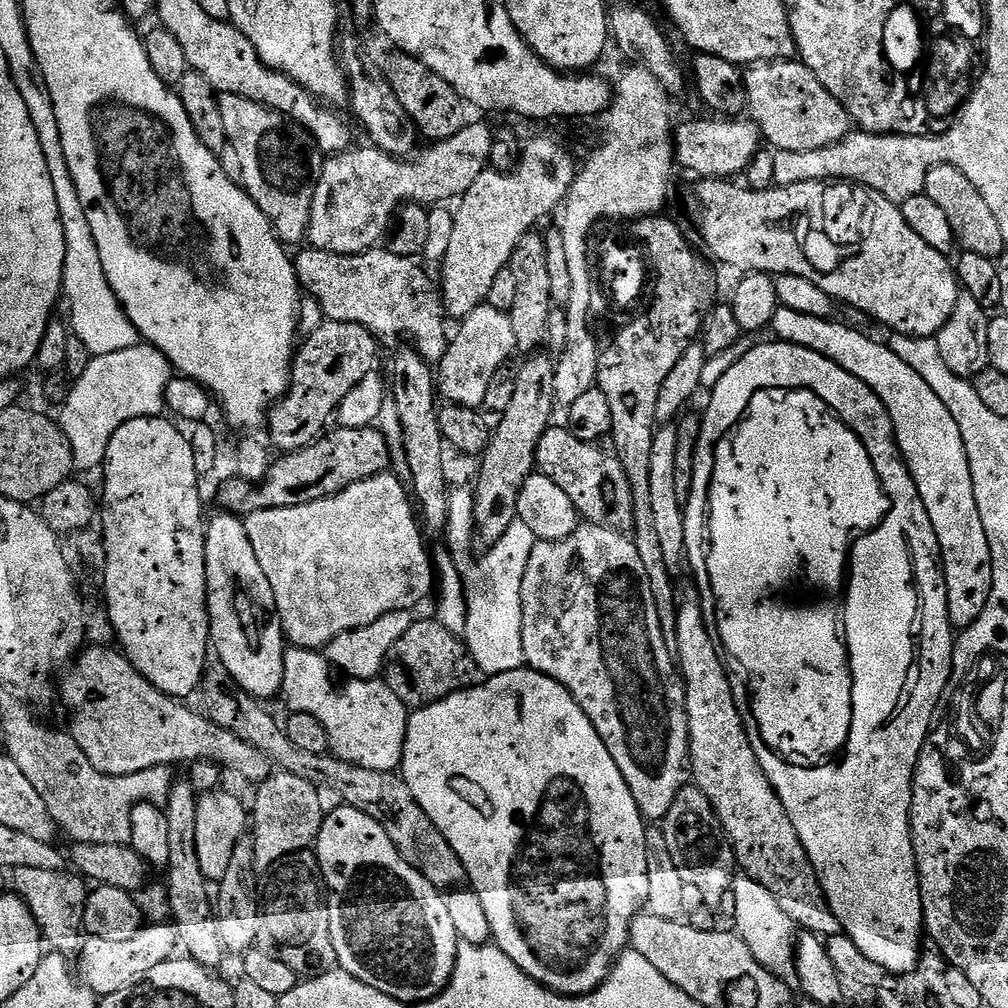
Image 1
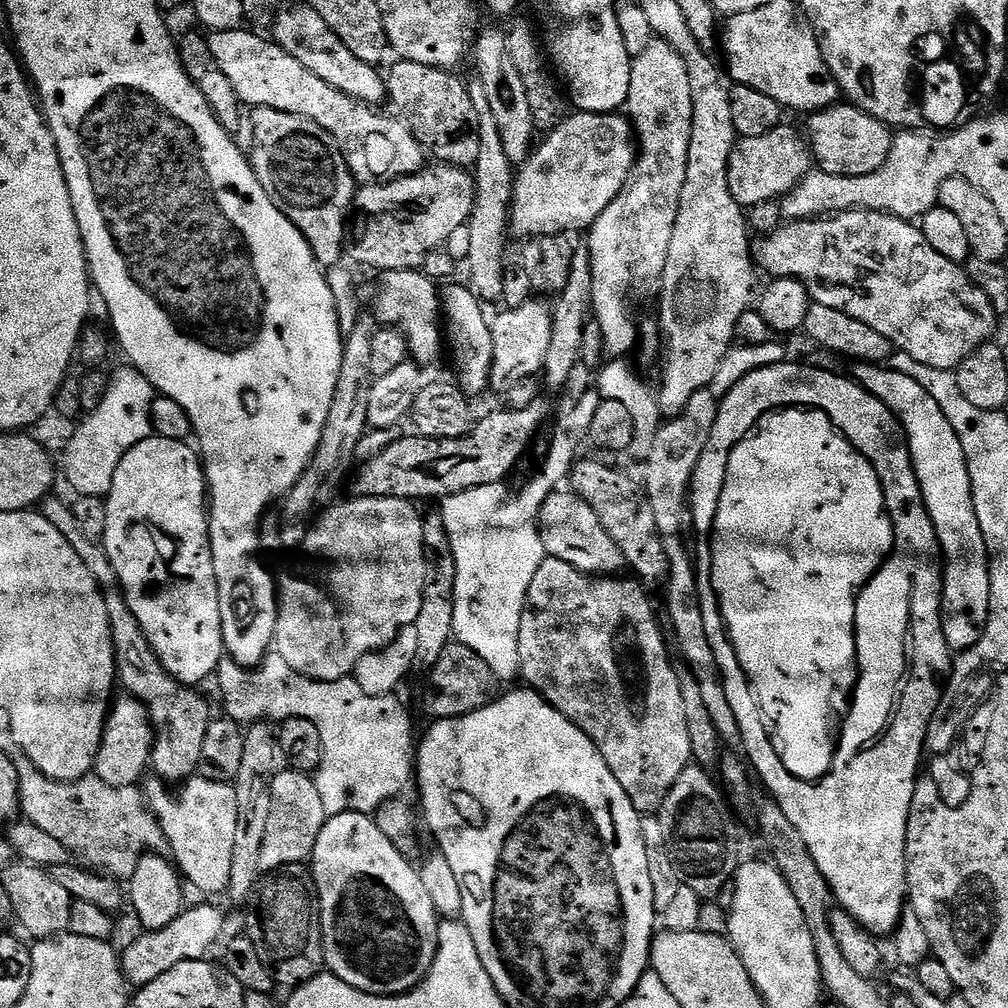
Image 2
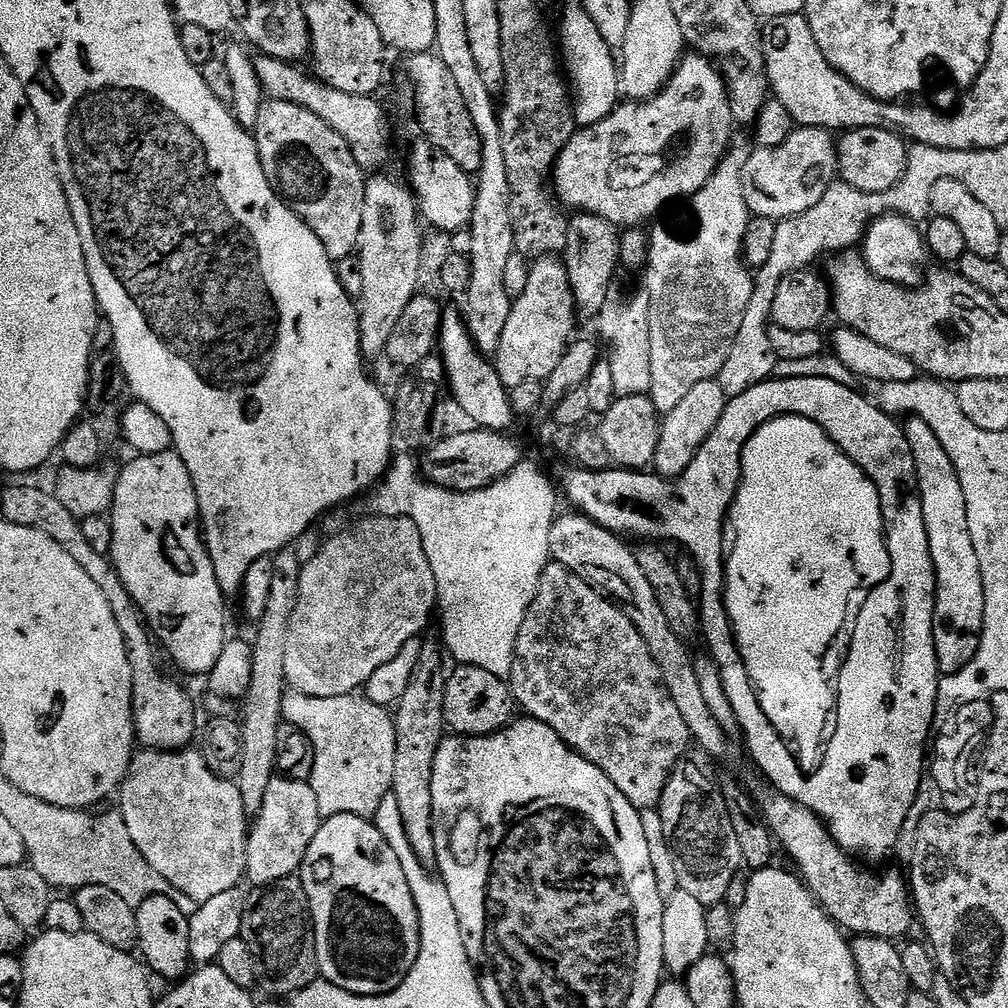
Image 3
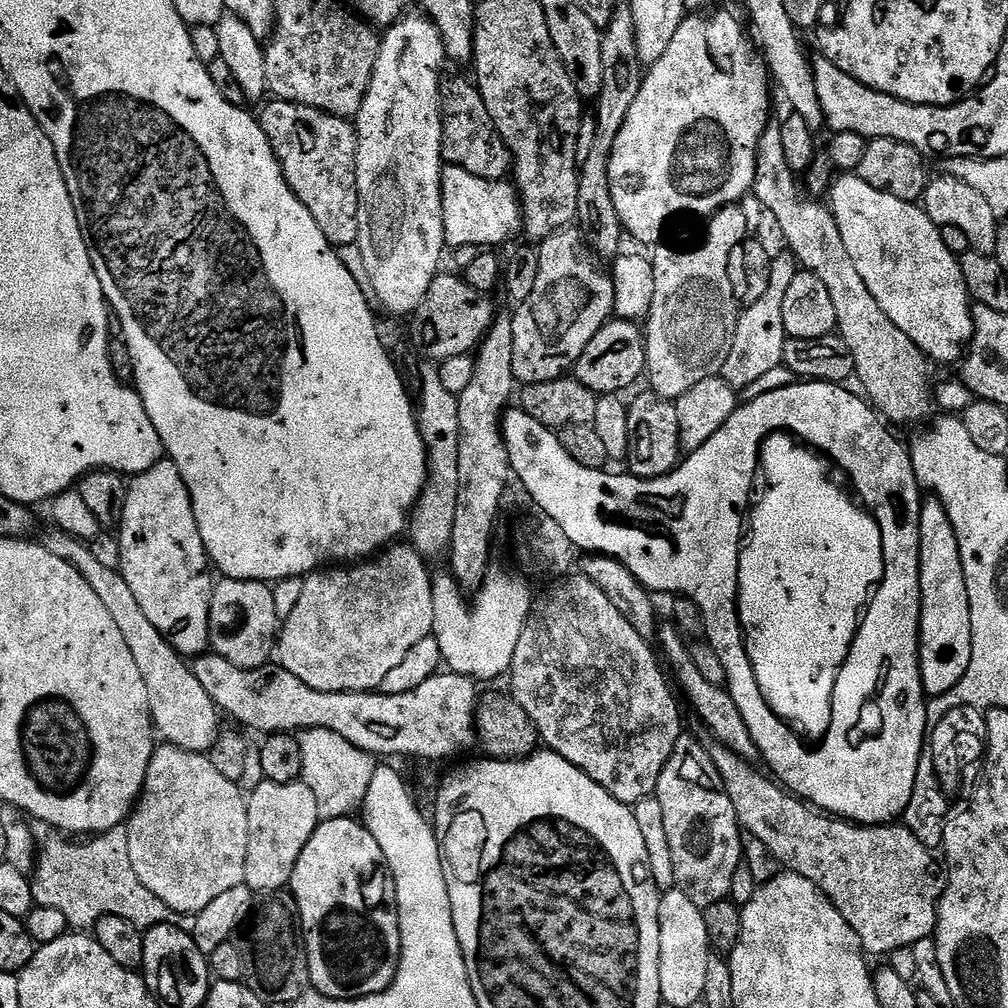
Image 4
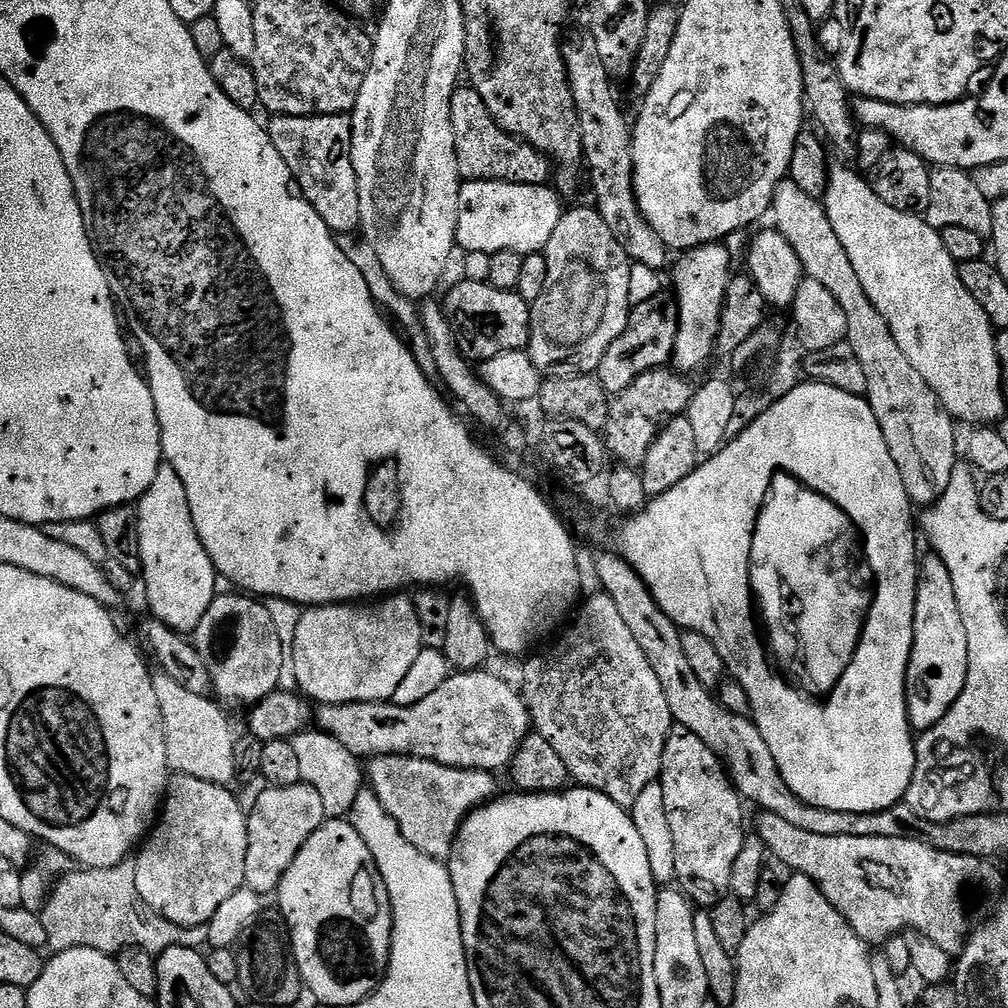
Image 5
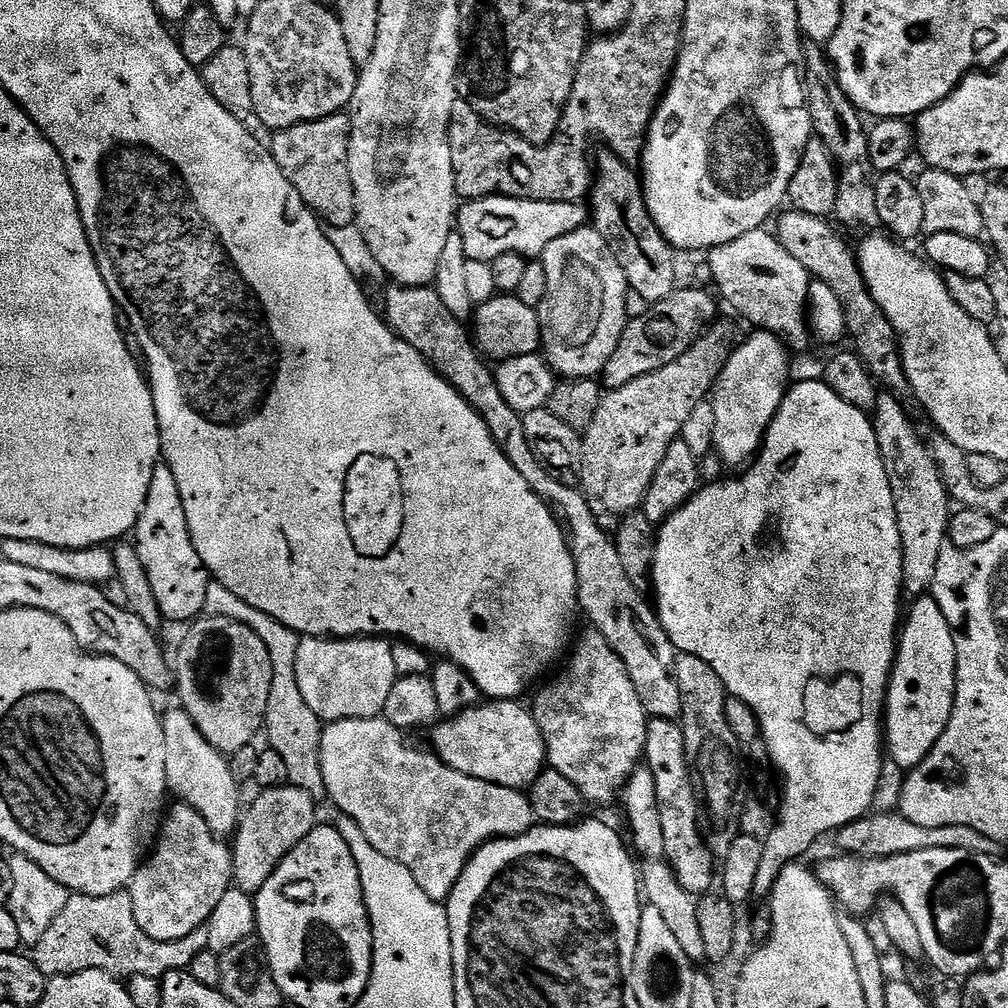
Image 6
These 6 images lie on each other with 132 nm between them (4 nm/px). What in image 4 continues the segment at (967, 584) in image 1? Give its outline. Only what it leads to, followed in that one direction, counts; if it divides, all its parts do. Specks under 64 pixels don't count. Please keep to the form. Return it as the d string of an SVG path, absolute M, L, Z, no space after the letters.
M928 499L920 505L920 677L925 697L931 698L954 690L954 686L962 682L966 670L970 670L974 634L970 626L970 594L966 594L966 574L962 574L958 534L954 534L954 526L950 526L942 502Z

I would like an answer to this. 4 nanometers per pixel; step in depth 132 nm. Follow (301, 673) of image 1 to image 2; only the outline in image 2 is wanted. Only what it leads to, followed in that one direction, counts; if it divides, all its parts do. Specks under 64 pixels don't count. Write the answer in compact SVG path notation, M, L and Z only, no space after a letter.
M274 650L269 651L268 655L259 666L254 668L243 668L236 660L225 658L220 661L214 673L214 681L220 687L220 696L224 699L224 712L223 715L229 720L237 722L241 726L251 725L253 722L268 721L279 722L286 718L306 718L310 722L314 722L314 726L318 726L318 735L322 738L322 762L319 768L314 773L316 781L316 789L318 790L318 798L322 798L322 806L319 811L325 817L337 816L338 814L346 814L347 812L362 812L365 814L374 814L380 808L380 803L383 800L390 800L399 797L403 792L402 790L407 786L409 780L414 776L414 740L412 744L412 724L410 716L405 706L396 698L397 695L391 694L389 696L375 697L366 694L362 690L358 682L353 678L345 678L343 680L312 680L308 676L295 672L294 669L282 659Z

